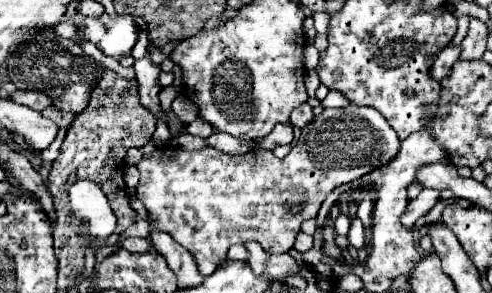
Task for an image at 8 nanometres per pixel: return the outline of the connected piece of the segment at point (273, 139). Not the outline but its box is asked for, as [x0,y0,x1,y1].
[256,125,292,151]

